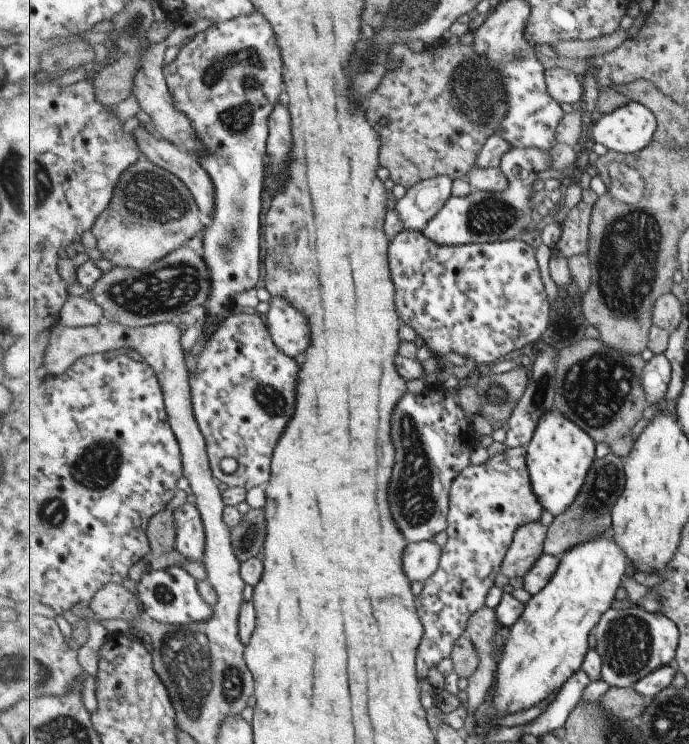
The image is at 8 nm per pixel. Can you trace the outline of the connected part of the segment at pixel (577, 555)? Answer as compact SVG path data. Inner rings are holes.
M613 532L599 534L597 538L583 542L563 554L559 570L555 572L555 578L541 593L532 595L521 618L509 628L505 648L503 648L503 658L495 671L495 692L493 692L495 704L493 708L489 708L491 718L493 716L503 718L507 714L517 714L521 710L539 706L551 694L561 690L575 674L583 670L583 663L590 650L591 630L596 628L603 614L613 606L617 590L626 578L628 563L627 554L617 544Z

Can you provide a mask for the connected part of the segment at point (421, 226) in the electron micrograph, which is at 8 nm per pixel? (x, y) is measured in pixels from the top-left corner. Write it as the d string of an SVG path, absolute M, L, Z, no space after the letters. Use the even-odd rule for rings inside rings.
M450 174L422 180L406 191L397 202L397 212L404 230L427 230L429 221L451 198L453 177Z

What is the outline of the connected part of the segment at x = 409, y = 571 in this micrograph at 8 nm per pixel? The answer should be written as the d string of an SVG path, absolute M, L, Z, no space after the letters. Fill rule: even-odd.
M433 540L409 544L403 554L403 570L411 578L411 582L419 580L424 583L437 572L442 554L443 547Z

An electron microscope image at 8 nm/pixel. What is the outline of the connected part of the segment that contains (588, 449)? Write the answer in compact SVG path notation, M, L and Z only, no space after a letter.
M558 410L543 414L528 446L527 468L539 502L554 517L566 512L582 492L590 468L597 458L595 446L597 446L596 440L565 414Z

